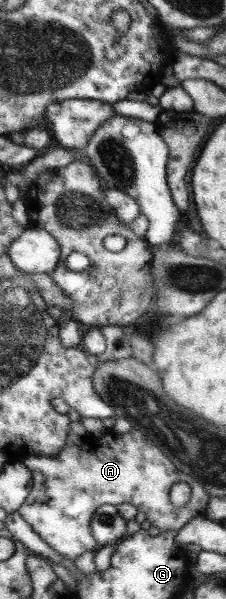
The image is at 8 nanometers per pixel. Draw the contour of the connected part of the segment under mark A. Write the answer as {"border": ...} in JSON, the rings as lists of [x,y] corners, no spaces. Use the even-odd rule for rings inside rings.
{"border":[[[105,429],[103,433],[95,437],[87,437],[85,442],[76,446],[72,442],[63,444],[63,447],[53,457],[28,455],[22,457],[20,462],[29,470],[32,479],[31,489],[23,500],[21,507],[16,511],[25,523],[62,559],[75,561],[85,551],[95,551],[99,544],[90,535],[90,521],[93,512],[100,505],[119,505],[130,503],[137,511],[143,511],[146,519],[150,522],[151,530],[169,531],[177,530],[190,519],[203,516],[210,492],[199,485],[197,480],[189,477],[186,473],[179,471],[166,454],[149,439],[135,429],[125,433],[117,433],[111,429]],[[183,482],[190,487],[190,498],[181,508],[177,509],[170,504],[168,493],[174,484]]]}

